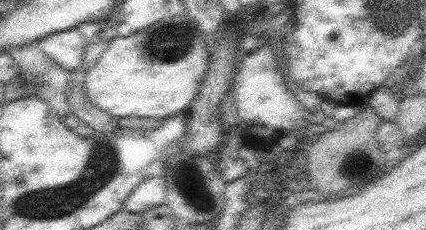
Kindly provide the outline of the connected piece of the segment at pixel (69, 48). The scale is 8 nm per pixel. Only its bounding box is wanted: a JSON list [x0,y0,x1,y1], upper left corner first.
[40,27,87,72]

